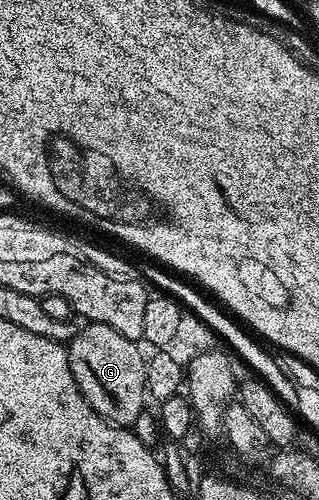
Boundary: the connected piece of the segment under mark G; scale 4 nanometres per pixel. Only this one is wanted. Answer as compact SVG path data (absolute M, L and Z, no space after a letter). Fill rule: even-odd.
M88 322L83 327L77 331L76 337L66 344L74 382L79 386L86 402L90 402L90 406L102 419L117 426L132 426L135 419L146 410L144 400L146 401L147 366L145 354L143 356L140 353L141 345L126 338L126 334L118 334L114 326Z

